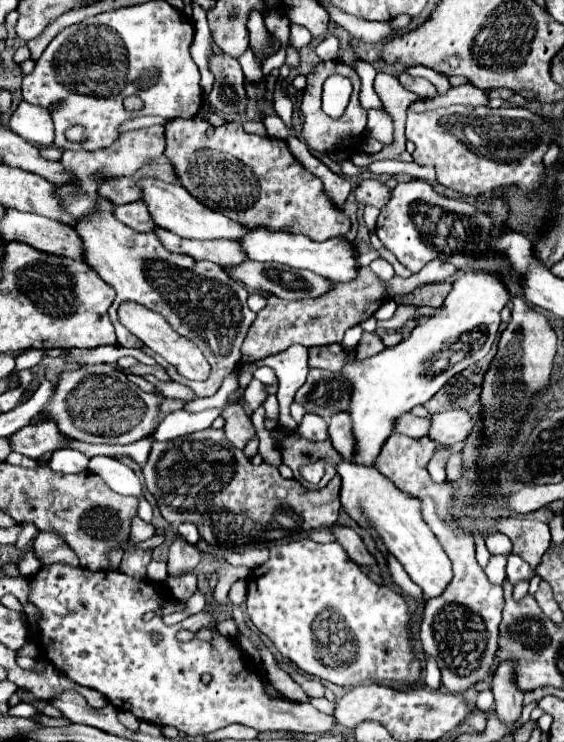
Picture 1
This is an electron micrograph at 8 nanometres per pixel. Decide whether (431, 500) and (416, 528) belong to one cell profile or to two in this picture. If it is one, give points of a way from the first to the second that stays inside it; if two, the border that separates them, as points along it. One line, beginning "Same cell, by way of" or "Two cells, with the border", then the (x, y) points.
Two cells, with the border (383, 475), (392, 481), (398, 489), (421, 501), (422, 517), (440, 542), (440, 545), (444, 548), (446, 555), (450, 558), (453, 569)

